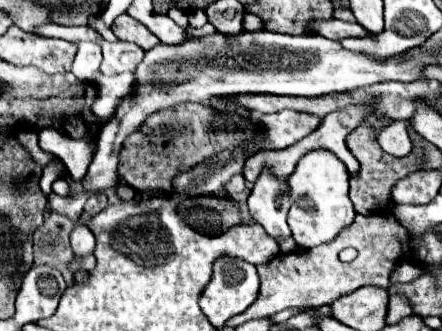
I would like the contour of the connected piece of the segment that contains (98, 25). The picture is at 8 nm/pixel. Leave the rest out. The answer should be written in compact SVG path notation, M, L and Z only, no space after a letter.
M90 17L88 27L92 27L94 31L98 31L98 33L100 33L100 35L102 35L106 41L114 42L114 39L116 39L116 37L114 37L114 33L112 33L112 31L110 31L110 29L104 25L104 21L102 21L100 17Z

